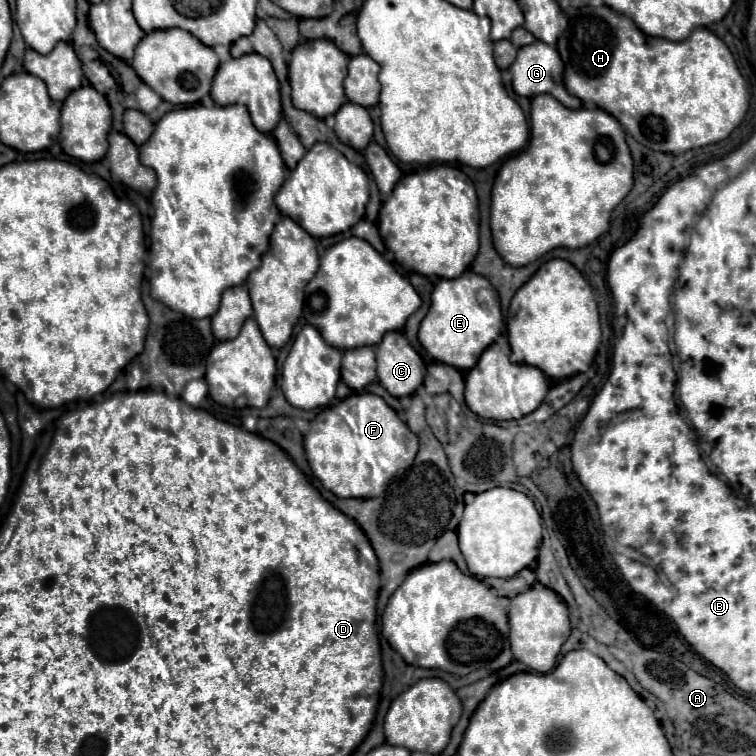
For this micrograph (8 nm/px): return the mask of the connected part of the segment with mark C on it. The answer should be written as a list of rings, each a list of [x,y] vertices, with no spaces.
[[[388,332],[375,346],[377,378],[396,398],[410,396],[424,380],[424,362],[402,332]]]

